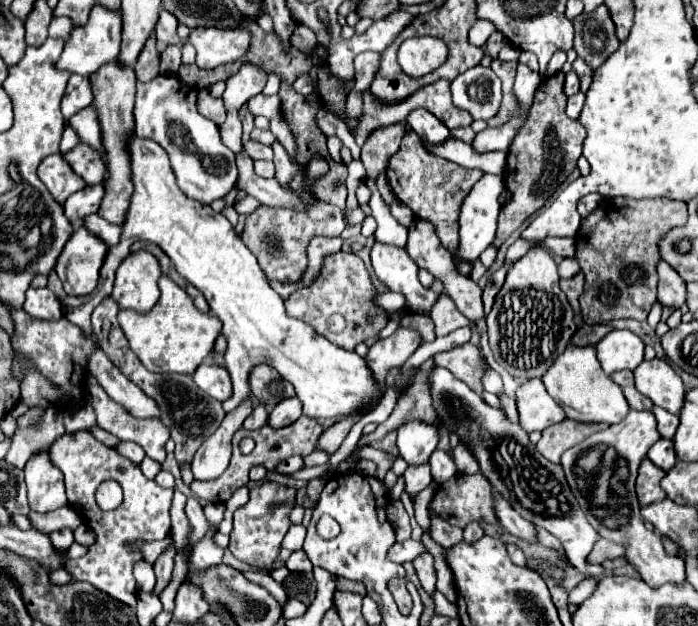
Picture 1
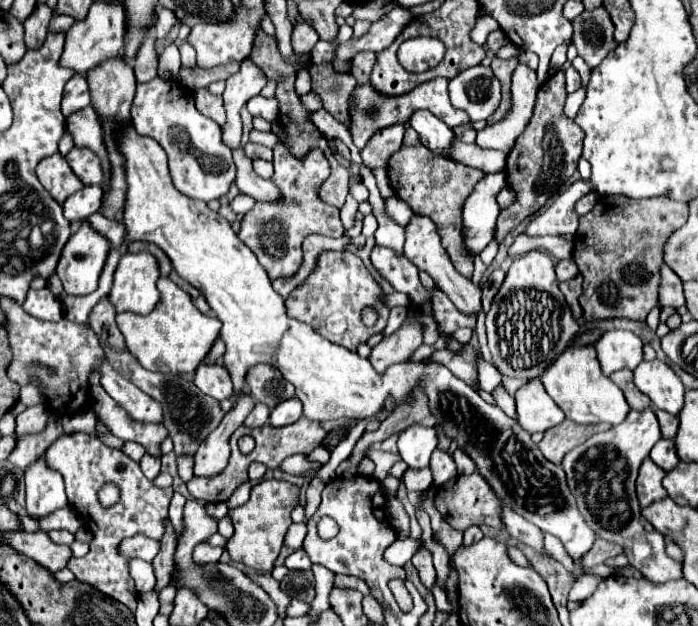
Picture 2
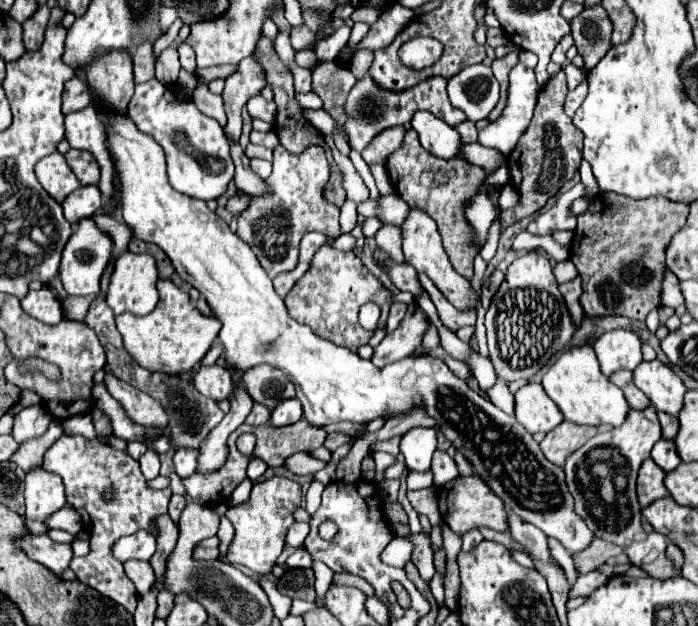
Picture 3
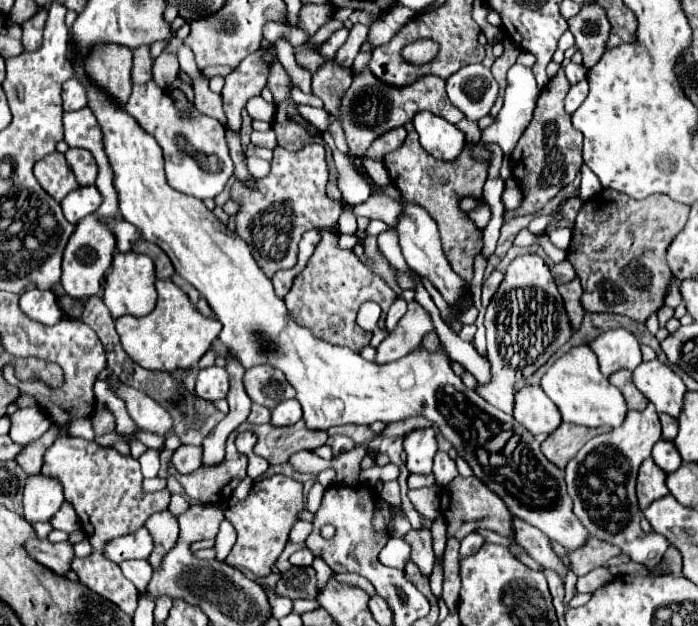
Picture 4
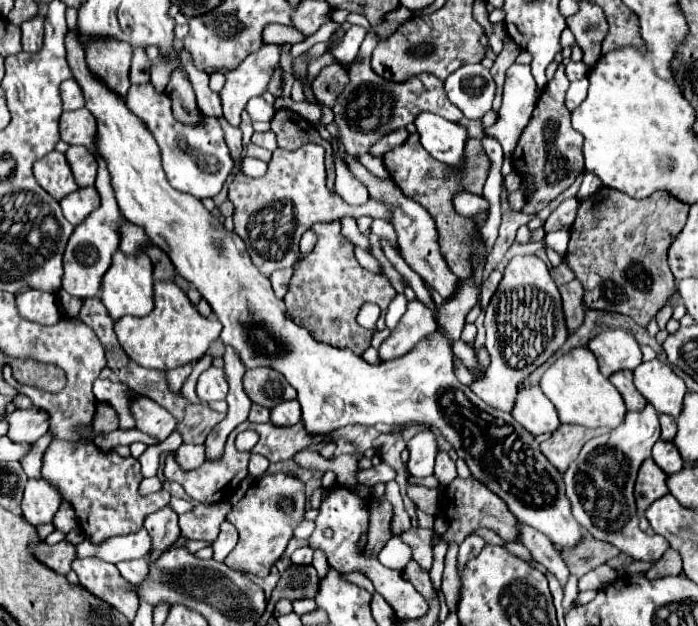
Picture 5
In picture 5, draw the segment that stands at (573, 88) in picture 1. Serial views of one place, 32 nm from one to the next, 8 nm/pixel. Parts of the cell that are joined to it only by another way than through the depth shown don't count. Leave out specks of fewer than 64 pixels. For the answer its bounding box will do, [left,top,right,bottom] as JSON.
[566,62,588,80]

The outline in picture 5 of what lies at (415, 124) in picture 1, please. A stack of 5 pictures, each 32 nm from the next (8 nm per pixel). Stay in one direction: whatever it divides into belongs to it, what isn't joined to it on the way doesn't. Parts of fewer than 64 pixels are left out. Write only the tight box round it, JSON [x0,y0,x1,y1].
[414,112,468,172]

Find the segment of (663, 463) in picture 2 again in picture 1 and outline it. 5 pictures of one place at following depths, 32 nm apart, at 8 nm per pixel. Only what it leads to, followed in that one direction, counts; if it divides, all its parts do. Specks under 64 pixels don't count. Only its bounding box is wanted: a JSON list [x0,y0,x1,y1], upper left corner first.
[648,438,676,470]

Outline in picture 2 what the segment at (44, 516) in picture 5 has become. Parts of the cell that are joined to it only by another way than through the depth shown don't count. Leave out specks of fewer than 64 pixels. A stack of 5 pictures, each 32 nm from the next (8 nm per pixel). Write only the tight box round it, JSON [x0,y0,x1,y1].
[26,458,66,518]

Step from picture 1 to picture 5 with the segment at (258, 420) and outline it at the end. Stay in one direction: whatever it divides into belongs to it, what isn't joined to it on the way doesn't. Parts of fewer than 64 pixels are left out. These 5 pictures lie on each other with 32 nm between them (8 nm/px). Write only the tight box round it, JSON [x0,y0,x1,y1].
[248,404,270,422]

